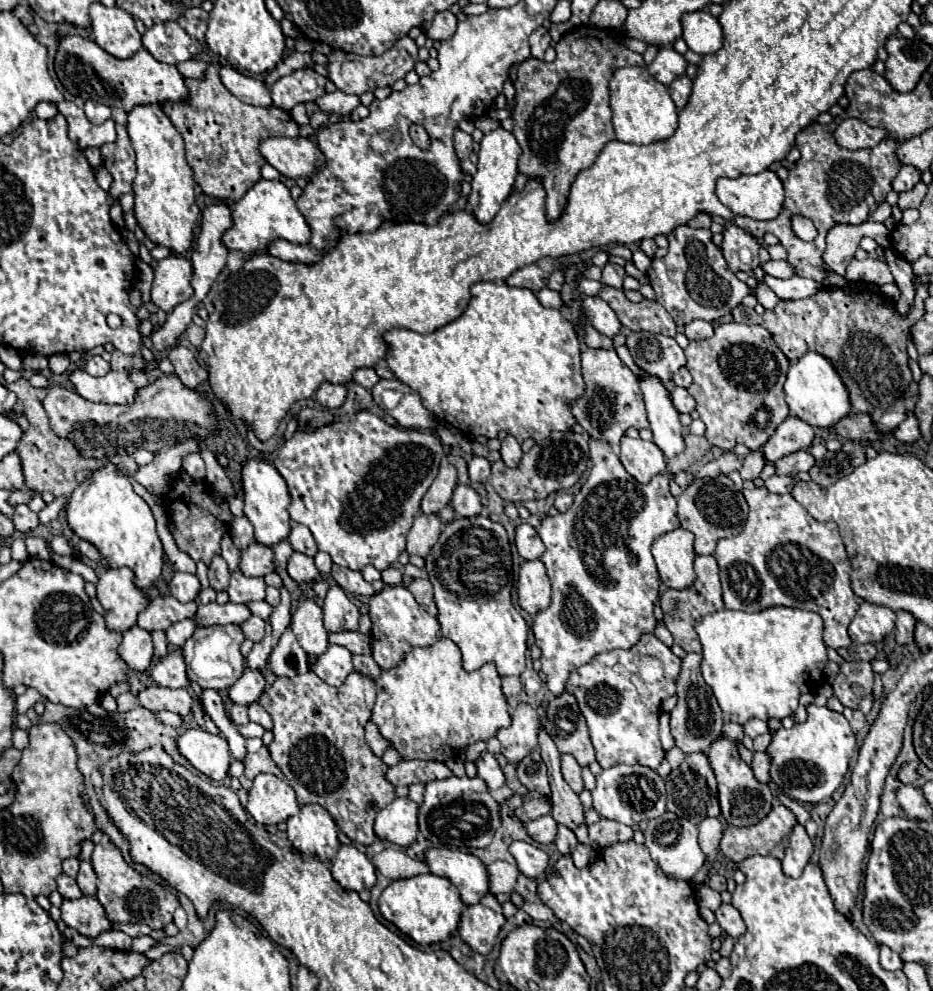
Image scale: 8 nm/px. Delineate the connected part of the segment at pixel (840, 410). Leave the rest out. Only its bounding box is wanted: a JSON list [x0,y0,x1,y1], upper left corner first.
[783,352,851,428]

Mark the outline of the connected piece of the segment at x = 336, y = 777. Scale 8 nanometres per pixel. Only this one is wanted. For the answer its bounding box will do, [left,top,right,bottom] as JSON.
[259,670,395,846]

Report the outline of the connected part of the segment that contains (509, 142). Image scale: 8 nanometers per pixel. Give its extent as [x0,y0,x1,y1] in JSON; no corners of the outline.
[467,128,521,224]

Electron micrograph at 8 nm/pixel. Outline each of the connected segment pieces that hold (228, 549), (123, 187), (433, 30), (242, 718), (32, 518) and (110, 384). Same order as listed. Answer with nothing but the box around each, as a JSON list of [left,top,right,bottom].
[[221,536,241,572],[99,124,135,202],[427,10,457,40],[231,704,249,726],[13,504,39,532],[69,368,137,404]]

